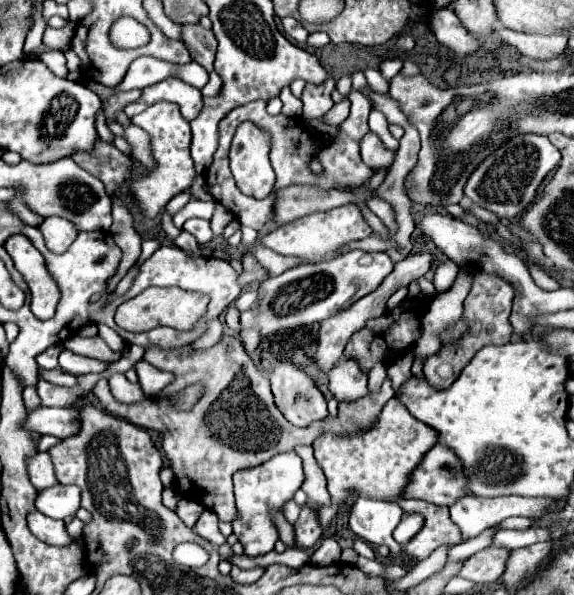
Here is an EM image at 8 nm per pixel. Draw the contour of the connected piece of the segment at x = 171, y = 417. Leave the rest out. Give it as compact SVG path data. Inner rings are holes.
M222 336L218 344L204 350L194 350L192 346L184 346L178 350L158 350L158 346L148 346L144 358L158 370L168 370L174 374L174 382L158 396L148 398L140 404L122 404L110 394L110 386L106 380L98 380L94 394L100 400L102 408L112 416L124 418L140 428L158 430L164 436L162 446L178 480L180 492L202 502L206 508L216 512L222 522L232 522L236 518L232 494L234 472L258 466L274 454L288 452L296 446L312 446L314 438L324 432L358 434L362 430L370 430L378 420L384 404L394 396L390 380L386 380L380 392L370 392L356 402L344 402L344 408L336 420L324 420L308 428L298 428L286 422L284 414L276 408L268 376L264 376L254 366L236 336ZM196 382L202 382L206 386L204 396L192 410L178 412L168 400L170 394Z

